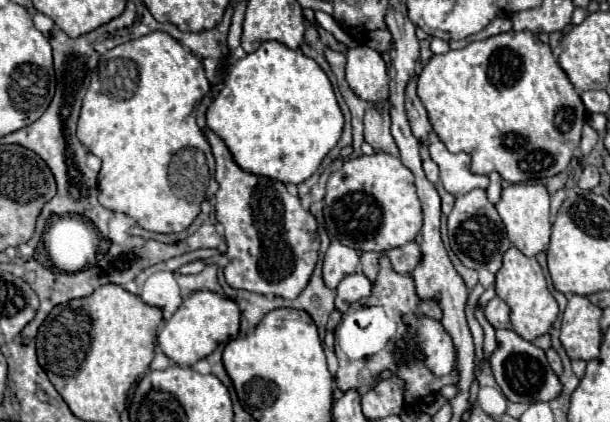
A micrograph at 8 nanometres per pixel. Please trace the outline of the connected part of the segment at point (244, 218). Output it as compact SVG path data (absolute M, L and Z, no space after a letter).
M205 129L205 137L213 149L219 181L217 191L217 221L225 227L227 257L225 279L233 289L245 289L261 295L279 295L285 299L295 299L315 269L319 255L317 221L311 211L303 209L297 195L291 195L285 183L253 175L243 171L235 161L223 139Z

